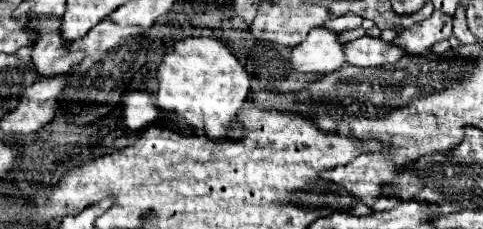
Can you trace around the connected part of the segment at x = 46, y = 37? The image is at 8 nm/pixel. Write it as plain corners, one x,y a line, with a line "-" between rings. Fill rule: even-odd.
32,17
28,27
38,33
32,61
42,77
54,77
56,73
68,73
70,67
84,59
84,53
70,53
68,43
60,33
60,17

